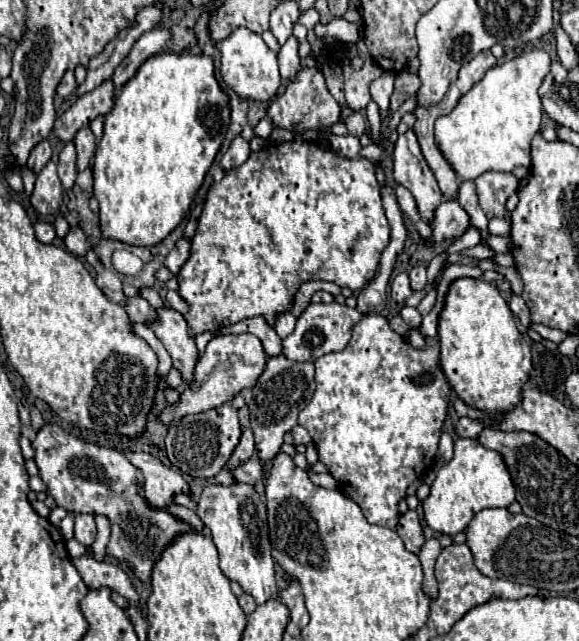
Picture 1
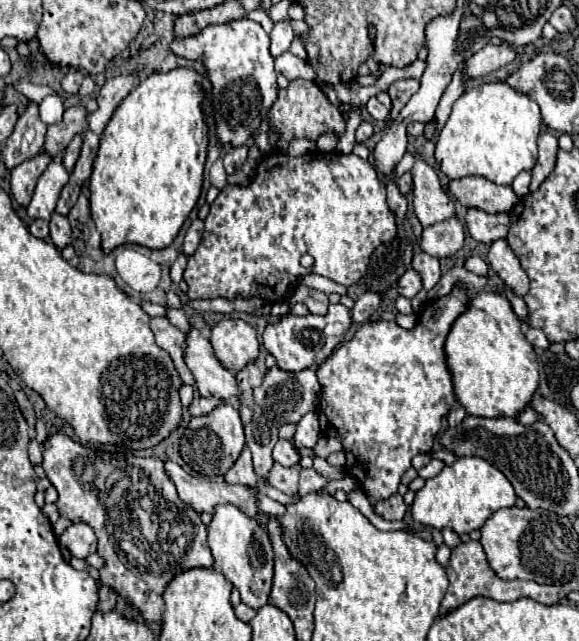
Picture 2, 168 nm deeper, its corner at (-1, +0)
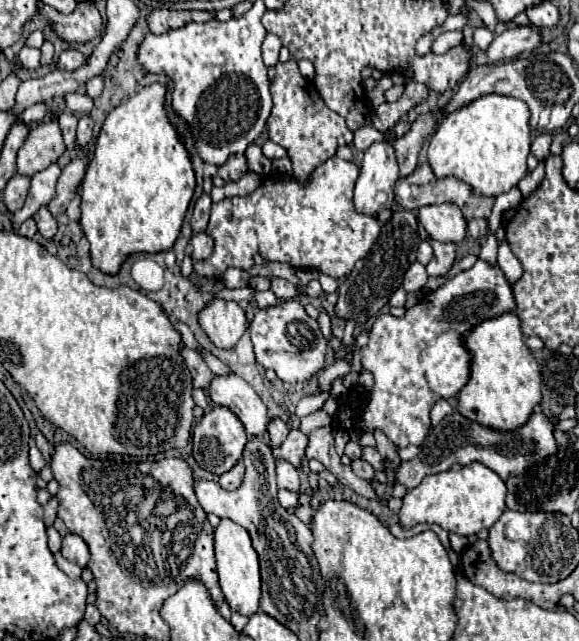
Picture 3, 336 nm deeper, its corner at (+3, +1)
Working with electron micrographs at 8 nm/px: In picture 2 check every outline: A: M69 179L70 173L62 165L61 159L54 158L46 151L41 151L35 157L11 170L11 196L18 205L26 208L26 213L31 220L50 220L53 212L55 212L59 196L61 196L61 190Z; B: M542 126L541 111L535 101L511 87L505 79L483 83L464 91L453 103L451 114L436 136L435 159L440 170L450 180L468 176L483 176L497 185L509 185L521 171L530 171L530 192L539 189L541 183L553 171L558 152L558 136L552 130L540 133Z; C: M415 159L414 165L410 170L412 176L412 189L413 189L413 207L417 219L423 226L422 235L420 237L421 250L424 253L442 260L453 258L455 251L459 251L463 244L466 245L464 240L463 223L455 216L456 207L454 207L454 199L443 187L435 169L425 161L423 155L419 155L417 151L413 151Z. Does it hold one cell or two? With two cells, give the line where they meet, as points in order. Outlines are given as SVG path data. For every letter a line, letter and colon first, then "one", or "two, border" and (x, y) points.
A: two, border (53, 157), (39, 175), (26, 208)
B: two, border (540, 133), (535, 141), (537, 157), (530, 172)
C: two, border (454, 216), (452, 215), (444, 220), (423, 227)

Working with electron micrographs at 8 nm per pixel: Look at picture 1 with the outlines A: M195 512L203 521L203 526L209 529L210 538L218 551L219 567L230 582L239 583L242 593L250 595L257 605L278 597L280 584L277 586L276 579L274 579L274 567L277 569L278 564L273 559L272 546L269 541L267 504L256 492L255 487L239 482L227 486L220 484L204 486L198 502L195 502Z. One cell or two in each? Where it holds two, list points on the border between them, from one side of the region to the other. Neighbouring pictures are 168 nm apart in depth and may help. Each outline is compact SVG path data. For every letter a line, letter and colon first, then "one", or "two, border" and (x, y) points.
A: one

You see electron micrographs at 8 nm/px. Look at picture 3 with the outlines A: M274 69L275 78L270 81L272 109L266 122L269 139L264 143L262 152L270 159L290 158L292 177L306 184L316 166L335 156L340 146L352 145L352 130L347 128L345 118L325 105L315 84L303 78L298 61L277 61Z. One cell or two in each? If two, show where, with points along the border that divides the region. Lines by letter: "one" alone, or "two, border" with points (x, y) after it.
A: two, border (269, 139), (278, 143), (288, 156)

